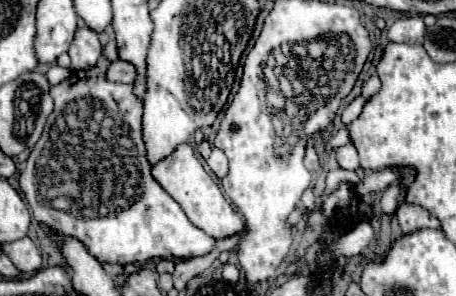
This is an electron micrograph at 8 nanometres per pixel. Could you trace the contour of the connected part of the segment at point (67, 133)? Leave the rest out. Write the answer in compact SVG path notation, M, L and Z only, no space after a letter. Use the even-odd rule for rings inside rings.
M101 56L99 64L95 64L95 68L89 70L79 70L79 72L71 72L71 76L67 80L63 80L57 86L51 86L51 98L55 100L55 110L51 112L51 116L47 118L45 130L39 138L39 142L35 144L33 152L27 158L27 164L19 176L19 186L31 206L33 218L45 226L47 230L59 234L59 236L71 236L77 238L81 244L87 246L87 250L99 260L99 262L111 262L111 264L135 264L135 262L147 262L151 258L179 258L179 260L187 260L187 258L195 258L195 256L205 256L215 248L215 238L207 236L201 228L197 228L195 224L191 224L191 220L185 216L185 212L181 210L181 206L155 182L155 178L151 176L151 164L147 162L147 154L145 154L145 144L141 138L141 114L143 114L143 102L133 94L133 84L115 84L109 82L105 78L105 72L109 68L109 60L105 56Z

